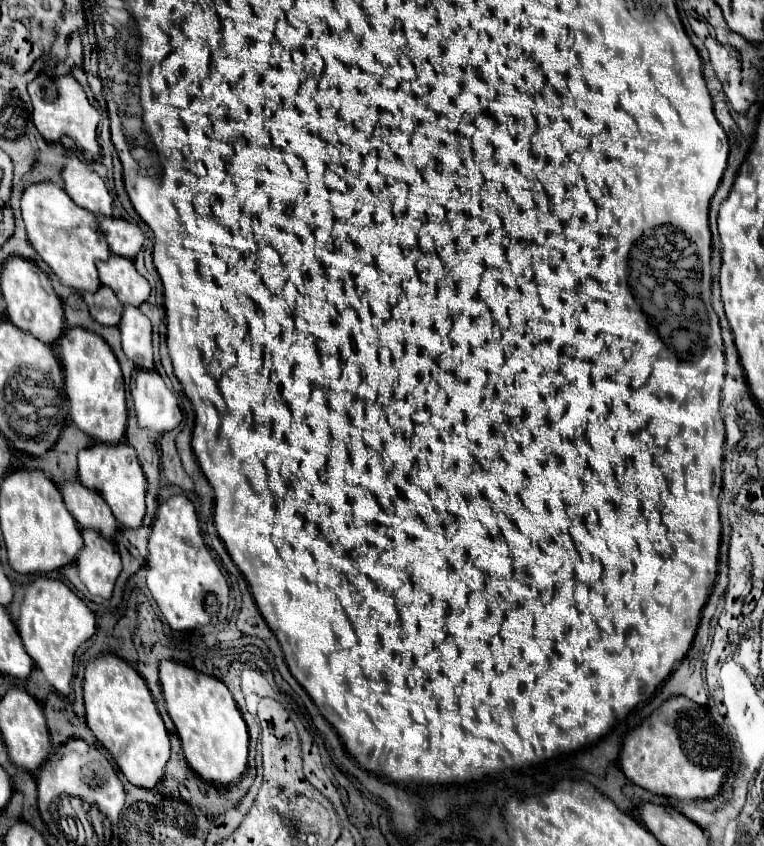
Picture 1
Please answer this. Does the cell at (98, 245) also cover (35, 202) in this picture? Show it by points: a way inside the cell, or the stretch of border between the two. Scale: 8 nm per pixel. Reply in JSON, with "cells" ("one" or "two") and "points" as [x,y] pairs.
{"cells":"one","points":[[67,223],[38,198]]}

